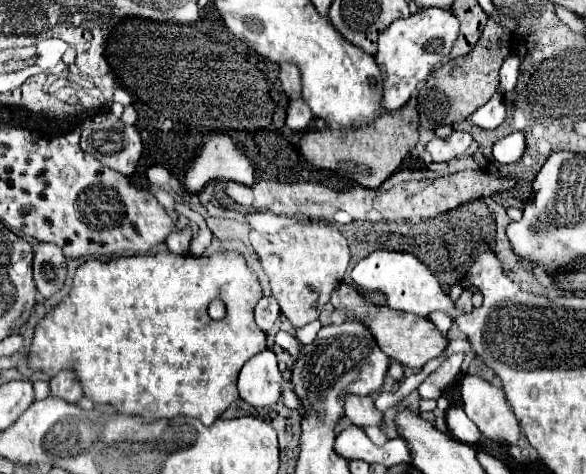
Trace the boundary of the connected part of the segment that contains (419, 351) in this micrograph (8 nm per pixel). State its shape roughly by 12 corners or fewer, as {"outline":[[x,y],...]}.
{"outline":[[350,284],[334,308],[362,322],[380,350],[422,368],[448,340],[428,318],[372,304]]}

